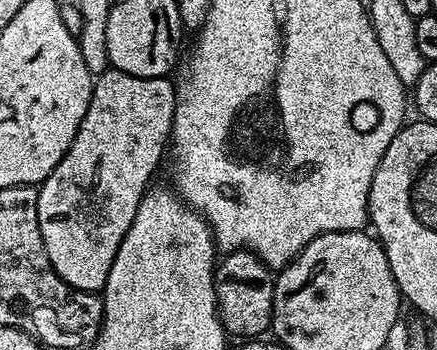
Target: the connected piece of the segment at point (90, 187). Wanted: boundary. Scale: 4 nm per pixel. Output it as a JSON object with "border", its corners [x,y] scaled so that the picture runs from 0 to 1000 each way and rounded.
{"border":[[[256,191],[220,211],[199,329],[190,329],[190,351],[181,351],[181,374],[153,443],[144,443],[126,489],[117,489],[85,540],[85,611],[98,706],[117,763],[144,809],[201,837],[229,840],[238,829],[272,694],[281,694],[281,671],[291,671],[309,626],[309,603],[343,537],[341,514],[368,446],[375,437],[380,446],[403,303],[405,257],[384,217],[291,214],[291,203]]]}

